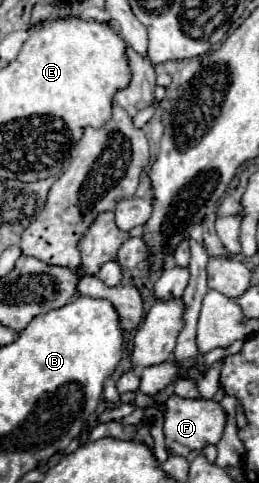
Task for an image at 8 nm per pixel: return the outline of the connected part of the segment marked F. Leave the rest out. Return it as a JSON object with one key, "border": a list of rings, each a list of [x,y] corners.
{"border":[[[170,396],[166,400],[166,412],[164,412],[164,434],[166,434],[166,448],[172,454],[178,456],[188,456],[192,450],[202,450],[210,444],[218,444],[224,428],[228,414],[224,408],[214,402],[214,400],[184,400],[180,396]]]}

